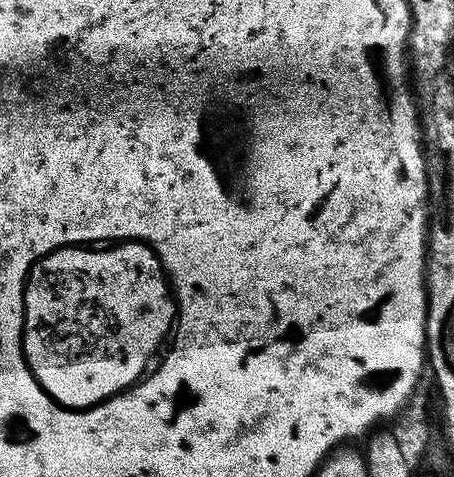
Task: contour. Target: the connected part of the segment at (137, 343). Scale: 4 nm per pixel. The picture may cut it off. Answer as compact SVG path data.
M128 240L109 247L57 249L37 261L26 278L22 312L26 366L51 399L65 409L77 411L91 409L138 384L147 372L146 364L175 328L176 298L157 253L144 241Z

